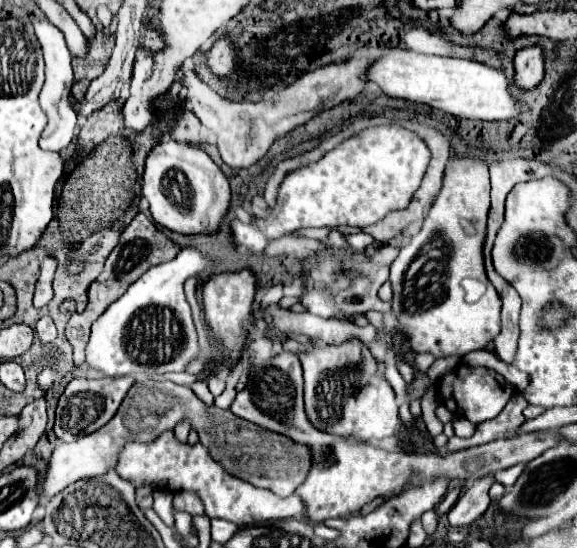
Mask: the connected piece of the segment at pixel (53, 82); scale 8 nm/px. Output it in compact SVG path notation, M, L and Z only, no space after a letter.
M35 21L33 27L35 27L37 41L39 41L43 55L45 55L45 85L41 89L39 99L41 99L41 107L43 107L45 115L49 117L49 125L45 127L45 131L41 133L41 139L39 139L39 147L45 151L59 153L59 151L69 147L69 143L73 141L75 131L77 131L77 113L71 107L71 85L73 85L71 53L65 45L63 33L57 27L53 27L49 21Z

